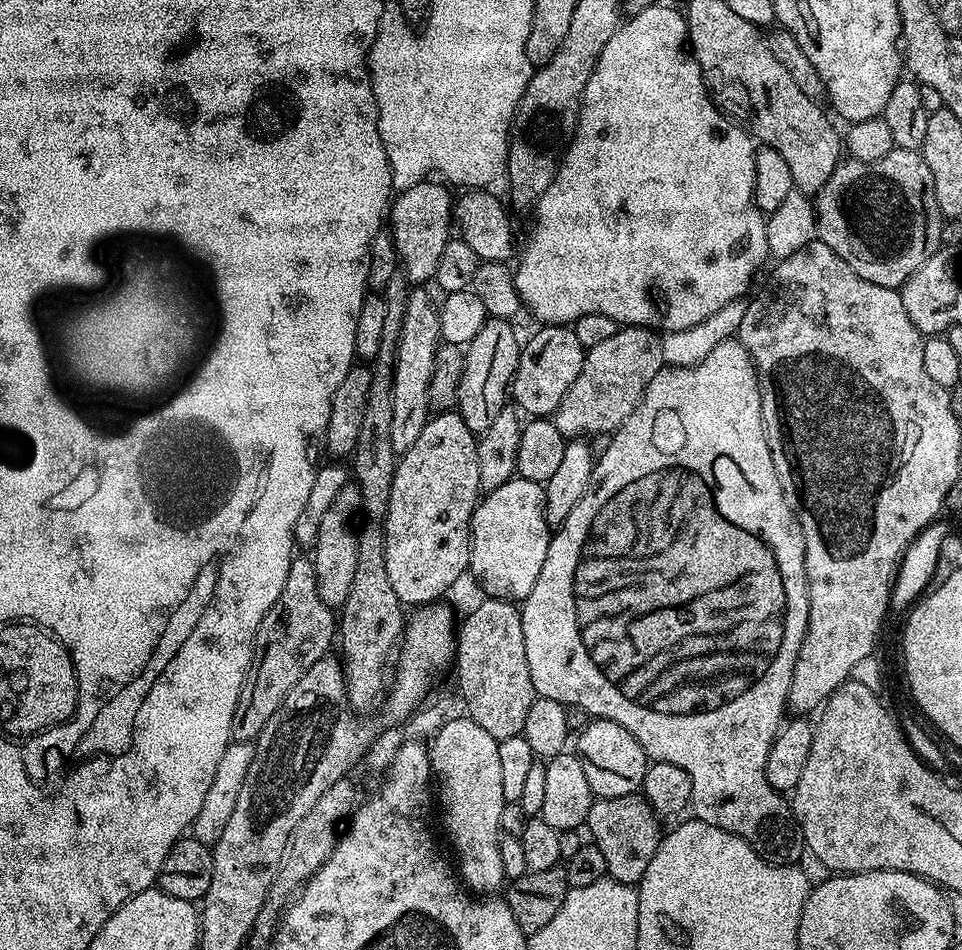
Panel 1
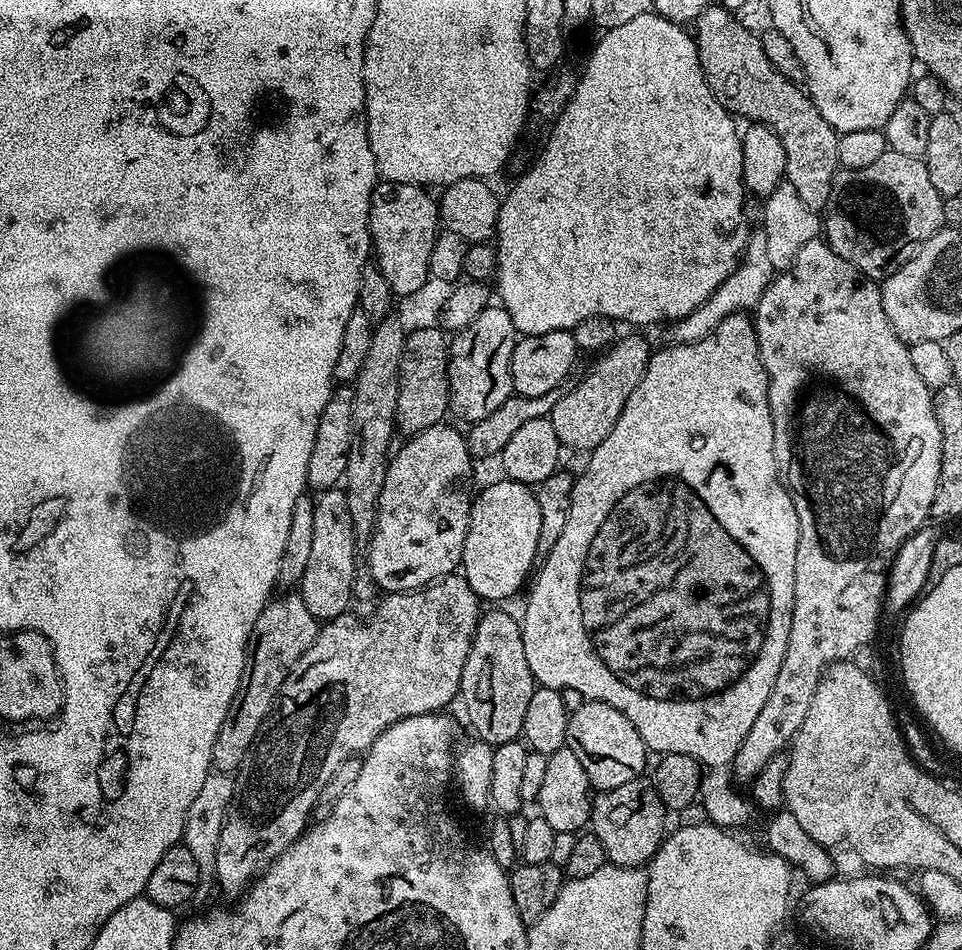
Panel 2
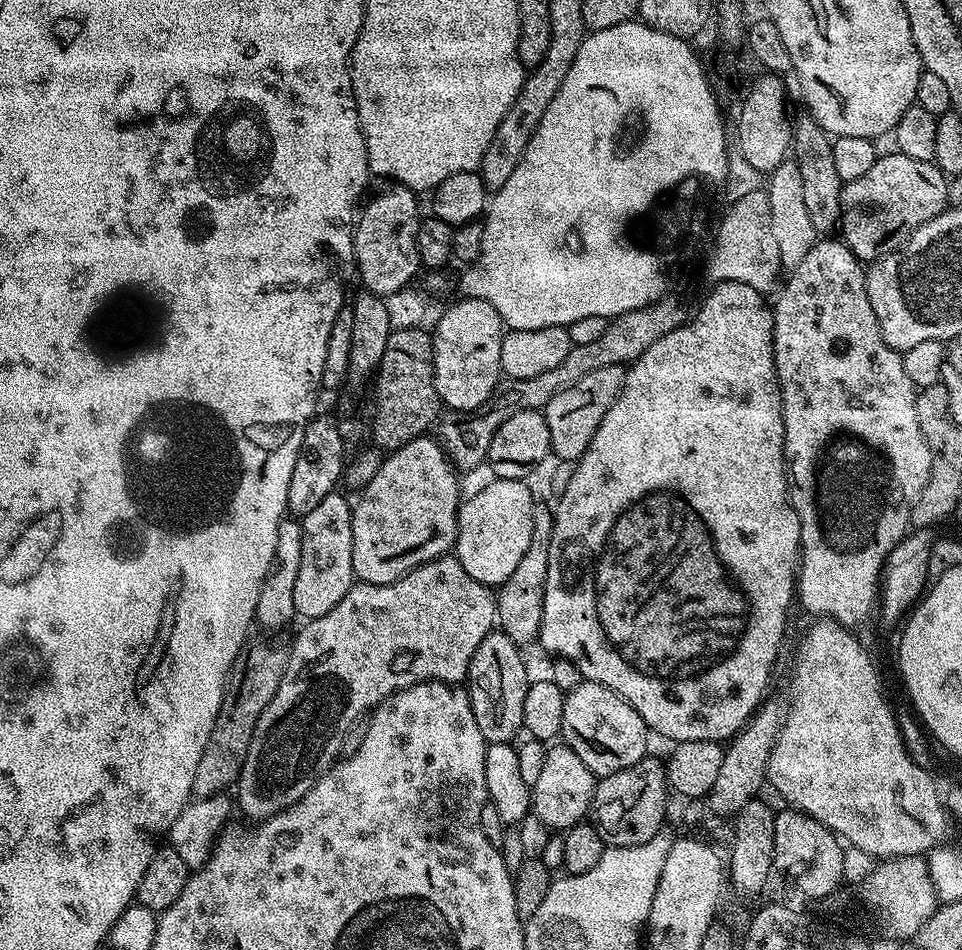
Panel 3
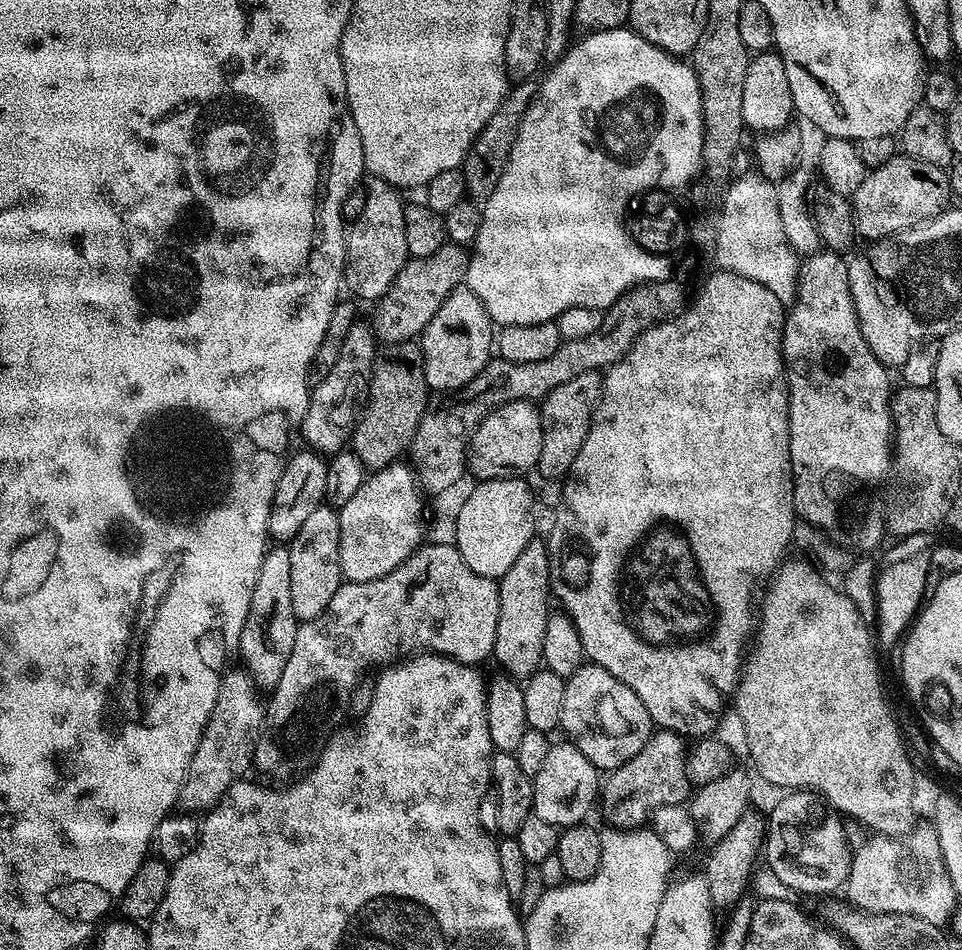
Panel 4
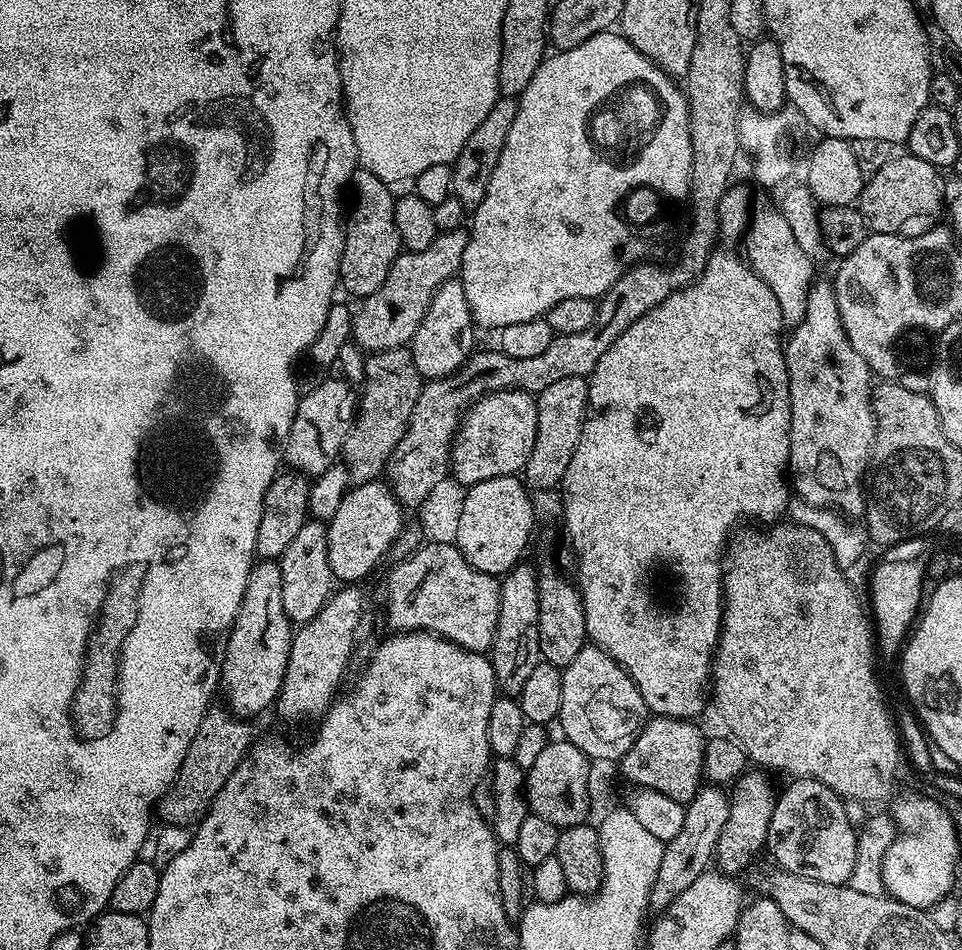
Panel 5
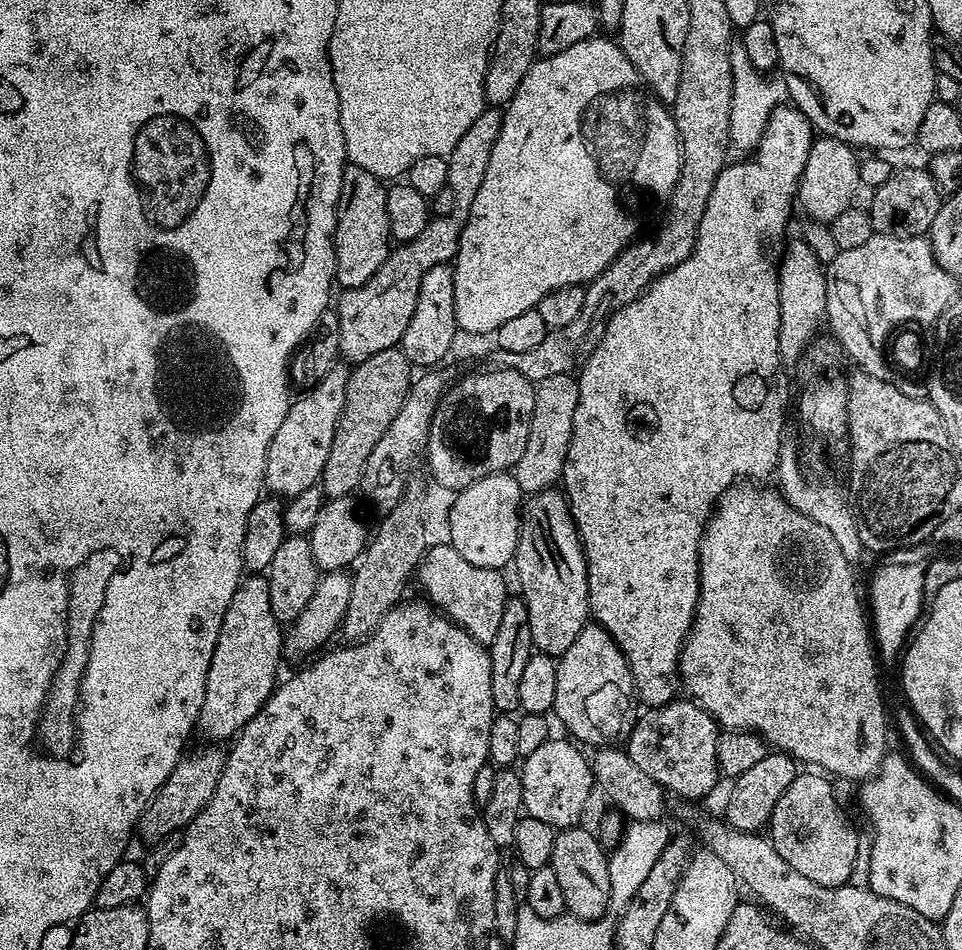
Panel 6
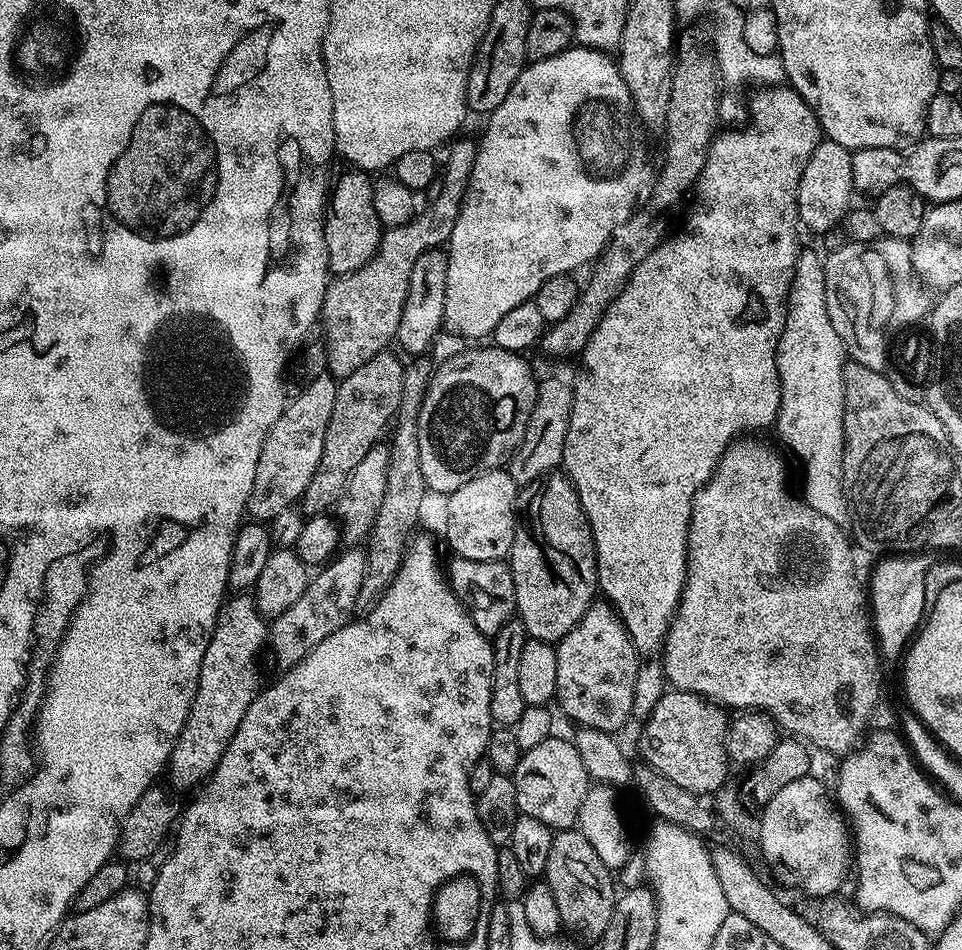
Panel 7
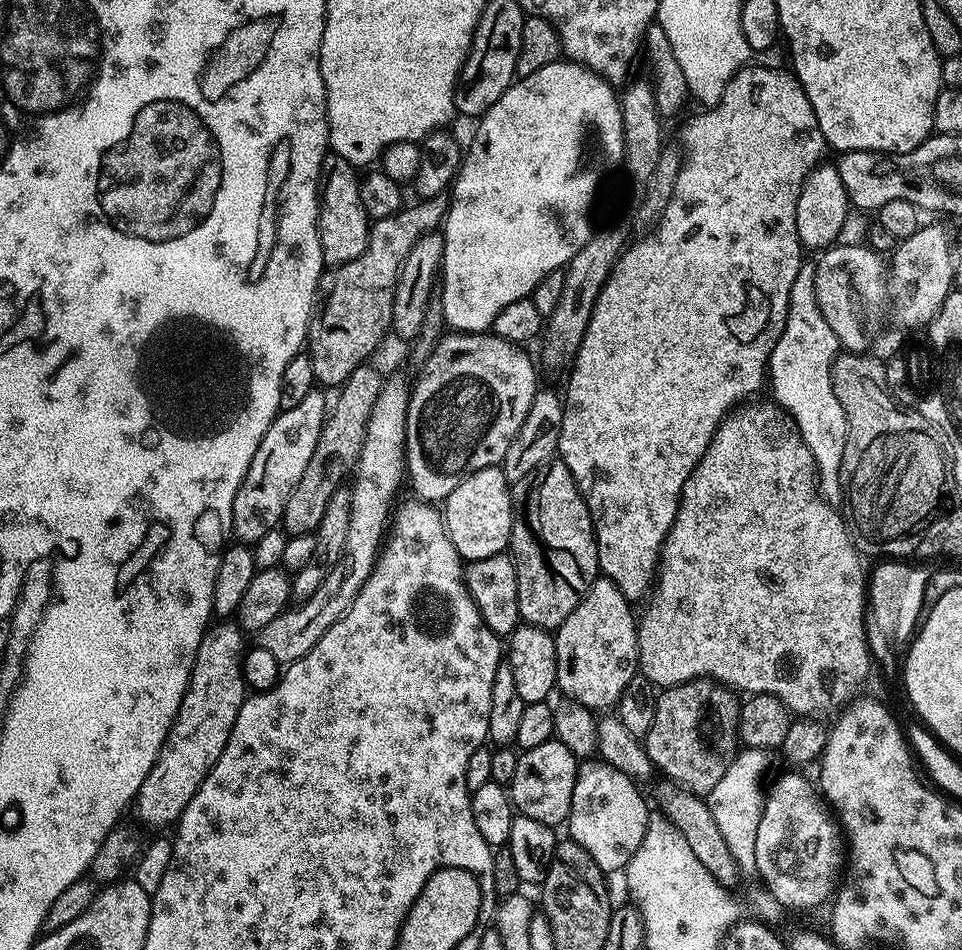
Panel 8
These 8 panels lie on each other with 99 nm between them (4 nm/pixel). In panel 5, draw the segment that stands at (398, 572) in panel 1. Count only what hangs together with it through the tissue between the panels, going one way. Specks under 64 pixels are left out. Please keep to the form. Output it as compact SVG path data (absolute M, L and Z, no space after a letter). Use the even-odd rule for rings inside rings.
M383 479L368 480L349 487L332 516L327 521L330 570L340 582L360 582L376 568L376 563L388 552L398 533L405 527L402 505Z

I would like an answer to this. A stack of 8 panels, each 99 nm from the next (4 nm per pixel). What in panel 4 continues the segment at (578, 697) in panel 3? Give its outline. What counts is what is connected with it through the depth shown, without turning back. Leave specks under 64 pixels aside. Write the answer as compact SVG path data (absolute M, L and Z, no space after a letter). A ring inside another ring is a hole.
M585 662L573 676L565 679L560 728L597 770L611 770L630 762L630 758L646 746L654 731L650 714L646 706L642 706L642 698L591 662Z

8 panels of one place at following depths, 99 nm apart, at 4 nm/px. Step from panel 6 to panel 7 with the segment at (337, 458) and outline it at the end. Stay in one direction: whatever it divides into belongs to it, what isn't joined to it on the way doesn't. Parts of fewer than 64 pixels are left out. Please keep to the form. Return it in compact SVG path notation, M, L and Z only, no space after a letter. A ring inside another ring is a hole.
M385 350L337 383L334 414L330 414L330 426L326 426L322 458L318 458L318 470L314 470L310 486L306 486L298 501L305 517L325 515L339 500L342 490L346 490L346 482L350 474L354 474L354 466L370 454L374 445L381 443L384 427L388 428L393 423L399 410L404 370L405 365L400 364L392 350Z

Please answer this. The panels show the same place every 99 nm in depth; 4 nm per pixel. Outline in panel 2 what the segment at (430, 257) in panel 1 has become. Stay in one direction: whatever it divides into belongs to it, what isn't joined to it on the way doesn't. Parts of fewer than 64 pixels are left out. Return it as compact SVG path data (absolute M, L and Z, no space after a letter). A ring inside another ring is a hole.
M380 180L372 192L368 229L372 235L374 263L380 267L393 297L413 294L429 278L430 250L441 227L440 210L427 187Z

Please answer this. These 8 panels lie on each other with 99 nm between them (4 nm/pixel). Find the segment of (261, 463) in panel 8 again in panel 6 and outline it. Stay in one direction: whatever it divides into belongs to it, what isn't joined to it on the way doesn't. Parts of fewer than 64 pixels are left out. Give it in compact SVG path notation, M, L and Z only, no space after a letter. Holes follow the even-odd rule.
M343 375L324 376L305 396L289 403L286 418L282 418L282 426L278 426L278 434L274 434L274 442L268 447L264 482L269 493L293 498L318 484L326 458L330 458L330 442L334 442L334 430L344 409L347 385Z

